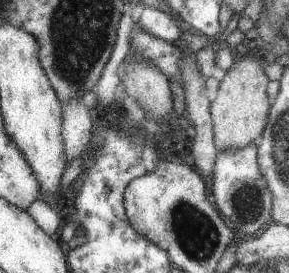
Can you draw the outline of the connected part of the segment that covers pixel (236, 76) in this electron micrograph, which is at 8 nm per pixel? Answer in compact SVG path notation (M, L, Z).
M233 55L233 61L220 80L215 98L210 102L208 107L212 121L212 140L218 150L240 148L251 142L256 144L260 133L263 131L270 108L267 95L265 94L265 86L268 80L265 72L259 66L259 62L253 56Z

